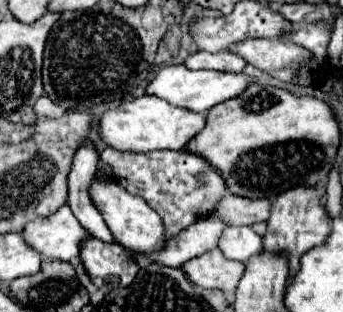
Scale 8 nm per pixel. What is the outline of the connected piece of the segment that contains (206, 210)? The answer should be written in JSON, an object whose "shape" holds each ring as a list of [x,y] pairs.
{"shape":[[[105,147],[99,159],[113,167],[115,181],[125,191],[143,197],[159,213],[169,237],[181,233],[183,229],[187,229],[187,225],[209,217],[219,199],[229,195],[227,185],[223,185],[223,177],[219,177],[219,173],[215,173],[215,169],[211,169],[207,161],[203,161],[203,157],[187,153],[187,149],[159,149],[155,153],[119,153],[117,149]]]}

